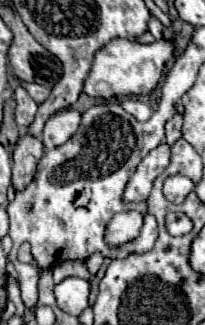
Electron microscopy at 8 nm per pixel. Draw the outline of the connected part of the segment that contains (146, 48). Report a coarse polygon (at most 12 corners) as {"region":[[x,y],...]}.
{"region":[[110,40],[94,54],[84,92],[150,94],[174,40]]}

